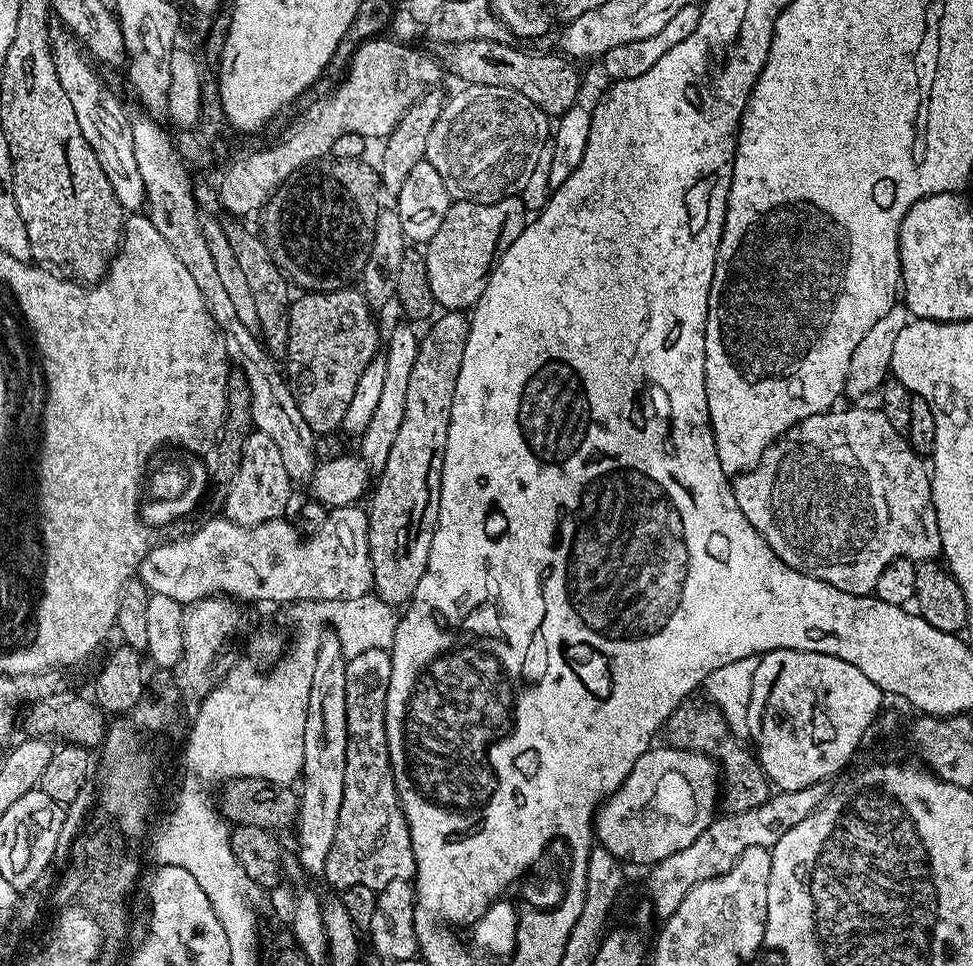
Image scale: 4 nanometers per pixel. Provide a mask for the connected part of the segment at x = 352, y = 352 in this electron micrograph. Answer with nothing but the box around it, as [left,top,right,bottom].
[286,286,382,433]

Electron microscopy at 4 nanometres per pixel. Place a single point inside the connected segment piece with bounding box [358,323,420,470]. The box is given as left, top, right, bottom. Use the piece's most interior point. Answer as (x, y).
(377, 440)

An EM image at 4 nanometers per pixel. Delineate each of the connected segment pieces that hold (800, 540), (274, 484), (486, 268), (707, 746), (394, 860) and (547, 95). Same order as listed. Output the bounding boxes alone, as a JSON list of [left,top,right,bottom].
[[732,406,941,596],[222,431,294,526],[422,196,526,310],[666,698,770,813],[323,649,416,890],[438,40,581,118]]

